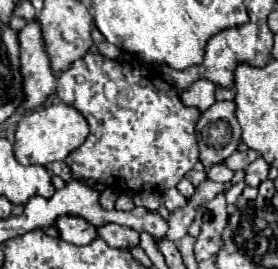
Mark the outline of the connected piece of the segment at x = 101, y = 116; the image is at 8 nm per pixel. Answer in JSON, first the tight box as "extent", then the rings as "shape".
{"extent":[57,52,199,192],"shape":[[[89,52],[85,58],[71,64],[69,70],[59,74],[57,96],[79,110],[89,122],[87,140],[73,150],[65,162],[71,168],[71,176],[75,180],[83,180],[85,184],[105,184],[113,190],[125,192],[141,192],[141,190],[159,190],[165,192],[189,172],[199,160],[199,148],[195,138],[195,124],[199,120],[197,108],[187,108],[179,100],[179,92],[173,92],[173,86],[163,78],[153,78],[143,72],[139,64],[109,60],[101,54]]]}

